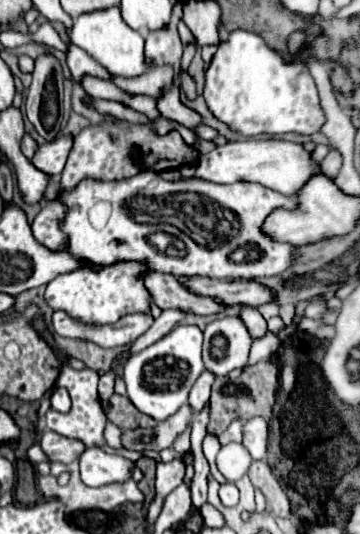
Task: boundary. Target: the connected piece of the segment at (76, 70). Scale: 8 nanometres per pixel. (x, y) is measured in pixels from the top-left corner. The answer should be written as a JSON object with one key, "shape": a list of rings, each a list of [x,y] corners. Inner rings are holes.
{"shape":[[[68,44],[66,64],[68,64],[72,80],[76,84],[82,84],[82,80],[86,76],[96,76],[96,78],[102,78],[102,80],[108,80],[108,82],[114,78],[98,60],[94,60],[90,54],[86,54],[86,50],[82,50],[74,44]]]}

